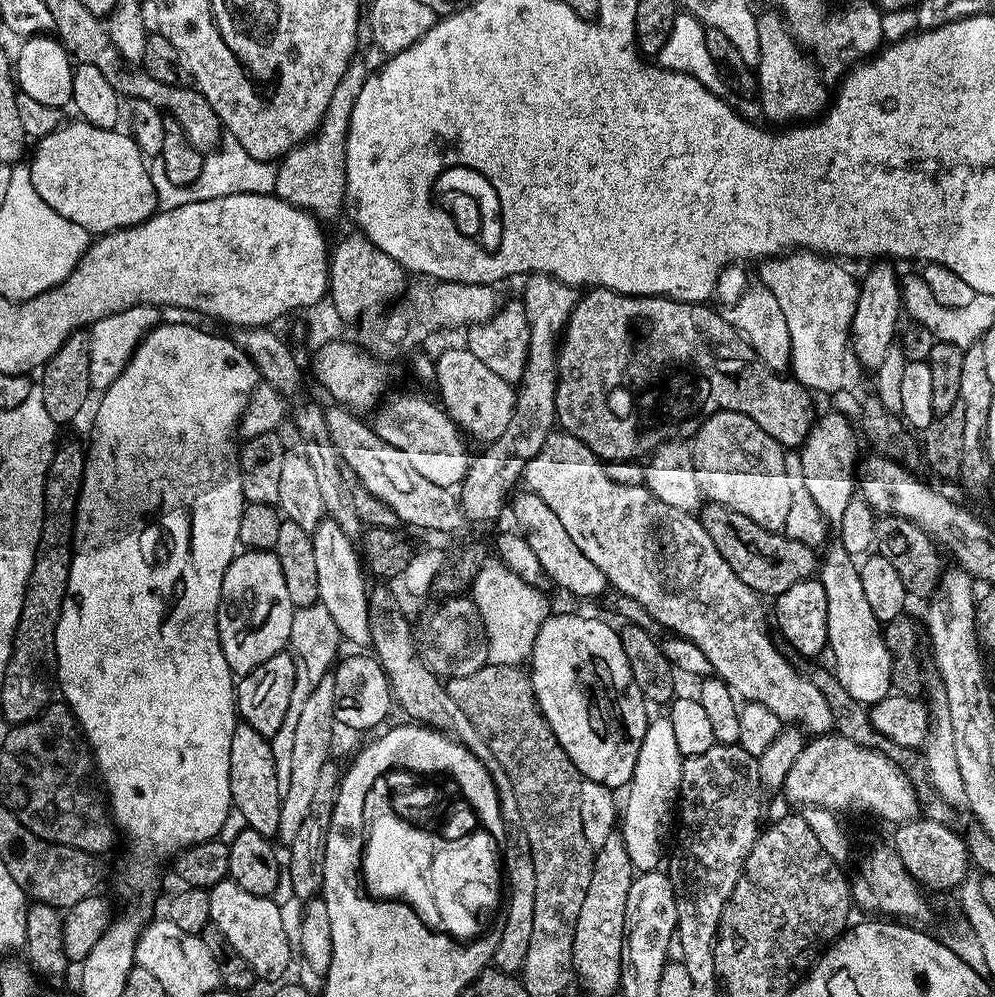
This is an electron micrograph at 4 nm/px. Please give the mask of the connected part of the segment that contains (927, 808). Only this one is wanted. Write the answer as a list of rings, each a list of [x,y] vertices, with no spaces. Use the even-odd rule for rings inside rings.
[[[808,658],[801,659],[798,667],[802,675],[810,682],[814,682],[814,686],[818,686],[818,690],[822,690],[822,694],[828,699],[832,723],[839,736],[850,738],[850,742],[858,742],[858,746],[866,746],[886,754],[886,758],[890,758],[890,762],[894,762],[900,767],[902,774],[906,774],[906,778],[920,803],[920,816],[930,822],[948,824],[951,821],[951,816],[954,816],[954,810],[945,802],[942,794],[938,794],[938,790],[934,790],[934,782],[930,782],[930,770],[924,761],[923,751],[898,745],[890,738],[886,738],[885,734],[880,734],[874,728],[874,723],[869,716],[869,709],[861,700],[850,698],[850,690],[846,690],[846,686],[842,686],[842,682],[838,682],[835,671],[828,669],[827,672],[826,669],[819,668],[816,662]]]

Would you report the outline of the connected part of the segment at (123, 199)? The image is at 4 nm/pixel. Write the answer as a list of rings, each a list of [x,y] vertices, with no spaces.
[[[81,120],[62,124],[50,134],[37,141],[37,148],[29,161],[31,181],[38,196],[56,213],[89,232],[104,235],[131,225],[141,224],[155,215],[156,188],[145,163],[146,158],[133,137],[124,131],[94,127]]]

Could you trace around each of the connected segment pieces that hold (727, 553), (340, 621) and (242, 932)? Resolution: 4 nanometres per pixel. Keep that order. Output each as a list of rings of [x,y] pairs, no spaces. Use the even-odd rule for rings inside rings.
[[[705,503],[699,509],[698,519],[706,534],[710,534],[710,542],[718,546],[718,554],[726,558],[730,570],[734,570],[734,574],[738,574],[738,578],[742,578],[742,582],[761,597],[781,596],[790,590],[790,586],[817,575],[817,549],[794,542],[794,538],[784,535],[783,531],[758,526],[757,520],[730,510],[727,504]]]
[[[324,517],[318,527],[312,532],[312,541],[314,542],[314,559],[316,559],[317,581],[319,588],[318,602],[325,606],[329,611],[335,626],[341,634],[341,637],[356,646],[371,645],[372,631],[369,626],[369,604],[368,604],[368,586],[365,586],[364,576],[366,577],[364,566],[359,551],[354,550],[353,539],[346,535],[345,531],[330,517]]]
[[[223,880],[208,889],[210,894],[210,918],[212,923],[226,934],[226,942],[250,962],[250,970],[261,980],[285,979],[288,972],[288,963],[294,960],[294,944],[288,941],[288,928],[284,925],[285,914],[282,908],[275,904],[270,896],[246,894],[242,886],[233,880]]]

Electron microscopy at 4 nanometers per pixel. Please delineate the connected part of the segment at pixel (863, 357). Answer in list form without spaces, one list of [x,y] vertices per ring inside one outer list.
[[[876,262],[865,276],[862,276],[857,309],[853,311],[853,322],[850,331],[850,352],[857,356],[868,370],[882,366],[882,358],[886,358],[888,349],[893,347],[898,336],[896,323],[902,317],[902,297],[900,295],[901,281],[896,280],[896,272],[891,263]]]

